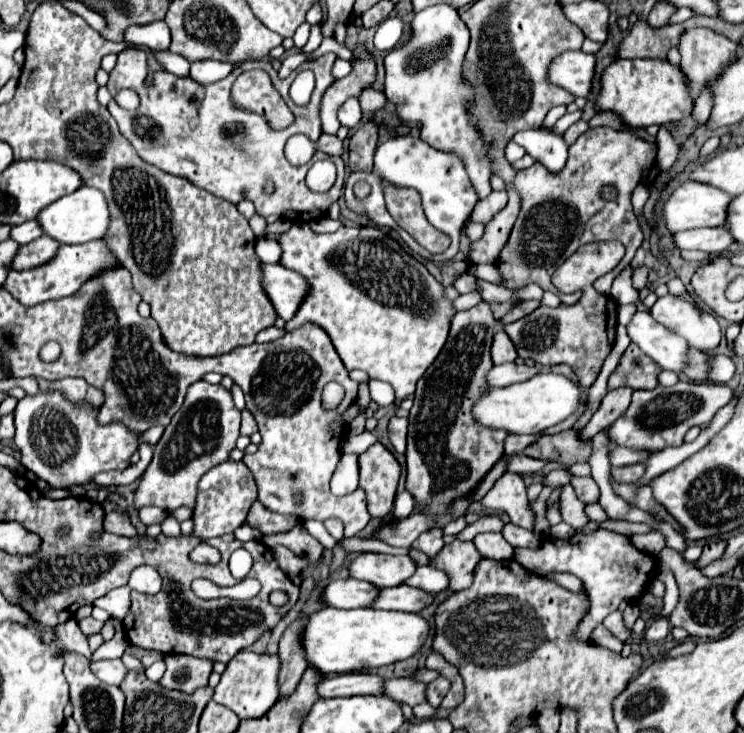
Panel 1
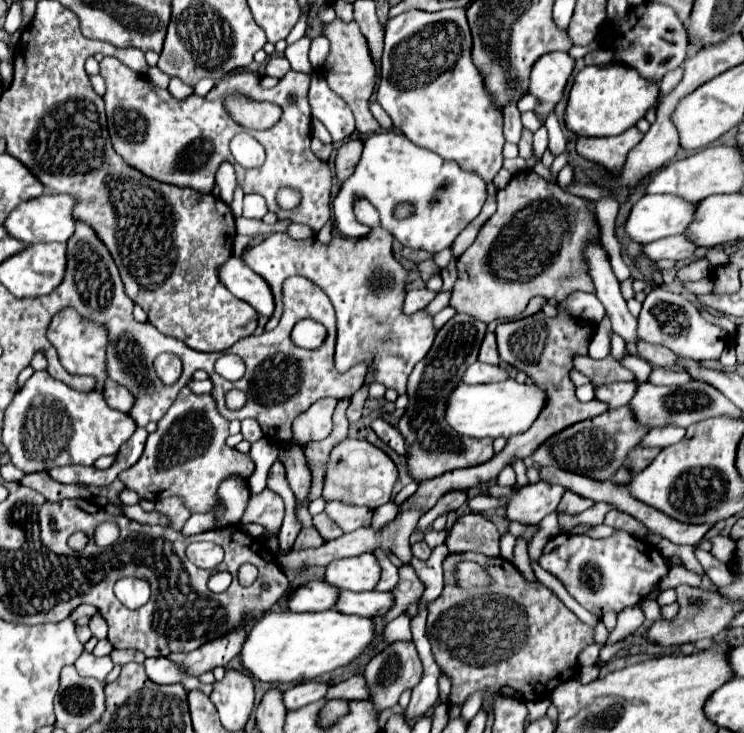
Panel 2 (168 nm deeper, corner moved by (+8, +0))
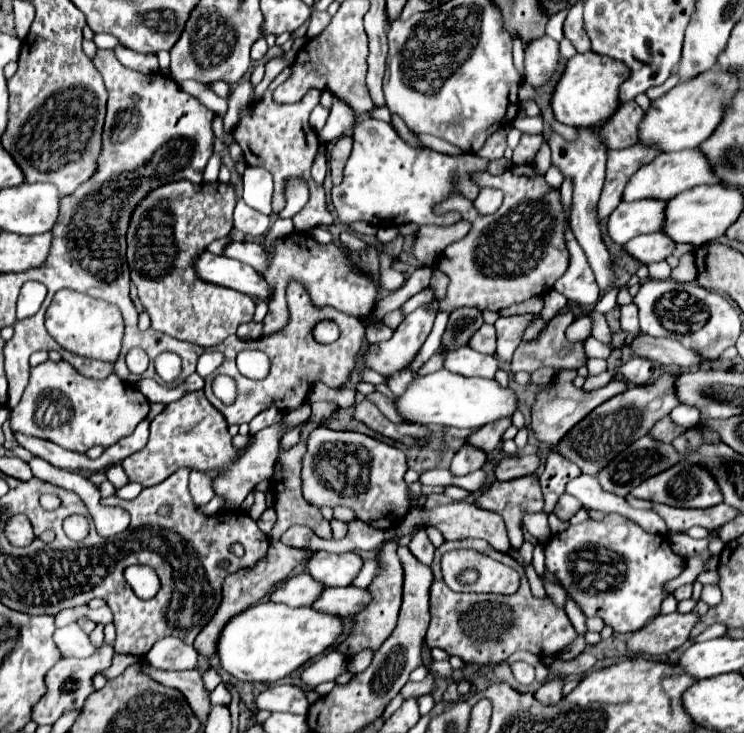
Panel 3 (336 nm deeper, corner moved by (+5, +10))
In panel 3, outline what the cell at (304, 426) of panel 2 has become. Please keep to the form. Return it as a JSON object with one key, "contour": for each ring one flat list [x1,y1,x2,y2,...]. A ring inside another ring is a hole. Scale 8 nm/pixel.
{"contour":[[203,390,187,392,183,398,165,406,165,410,151,422,149,442,143,450,127,456,121,466,131,482,143,486,155,486,171,476,179,468,189,468,197,472,217,472,213,478,215,496,225,498,227,510,239,510,249,490,257,484,271,480,275,474,279,458,279,442,283,434,291,432,295,426,283,428,283,424,273,424,257,434,257,442,247,448,235,448,231,434,227,432,227,420,223,414,205,398]]}

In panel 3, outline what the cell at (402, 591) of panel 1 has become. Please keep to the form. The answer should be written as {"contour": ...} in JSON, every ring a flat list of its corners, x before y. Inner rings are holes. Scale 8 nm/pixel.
{"contour":[[333,586,323,590,313,608,323,610,327,614,351,618,353,614,359,614,367,606,367,602,371,602,371,592,367,588]]}

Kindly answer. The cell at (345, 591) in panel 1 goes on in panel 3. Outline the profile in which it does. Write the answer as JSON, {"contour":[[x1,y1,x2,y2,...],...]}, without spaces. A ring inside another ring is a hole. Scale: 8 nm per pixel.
{"contour":[[303,572,297,576,291,576,287,582,279,584,271,592,273,602,283,602,287,606,311,606,315,598,319,598,323,592,323,584,319,580,311,578,311,574]]}

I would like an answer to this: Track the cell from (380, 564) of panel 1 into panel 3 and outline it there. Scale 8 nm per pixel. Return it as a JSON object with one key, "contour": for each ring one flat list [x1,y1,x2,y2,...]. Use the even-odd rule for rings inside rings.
{"contour":[[315,552,305,562,305,568,315,580,323,582,323,586,349,586,361,572,363,558,355,552,345,554]]}

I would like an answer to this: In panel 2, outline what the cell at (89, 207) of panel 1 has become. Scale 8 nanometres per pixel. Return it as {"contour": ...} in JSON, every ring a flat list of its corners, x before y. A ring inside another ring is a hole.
{"contour":[[40,194,38,198,26,200,24,204,16,206,8,220,4,220,4,228,8,236,24,242,24,244,36,244,36,242,66,242,74,234,74,218,72,218,72,206,74,198,68,194]]}

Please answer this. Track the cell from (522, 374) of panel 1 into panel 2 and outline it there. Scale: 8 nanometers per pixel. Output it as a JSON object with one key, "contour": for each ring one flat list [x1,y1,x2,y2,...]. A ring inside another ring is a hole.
{"contour":[[476,362,466,368,462,382,464,384,488,384,488,382,502,382,506,378,508,378,508,372,502,366]]}

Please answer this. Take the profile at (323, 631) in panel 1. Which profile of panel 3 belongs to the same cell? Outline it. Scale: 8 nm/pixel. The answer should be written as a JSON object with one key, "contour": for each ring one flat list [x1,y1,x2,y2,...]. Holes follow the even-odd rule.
{"contour":[[259,602,255,606,249,606,243,614,231,618,227,626,223,628,223,638,219,638,219,658,225,672,235,676,237,680,247,682,277,682,285,676,293,674,297,668,301,668,305,662,325,654,331,646,337,644,339,636,343,634,343,620,341,616,323,614,315,608,291,608,277,602]]}

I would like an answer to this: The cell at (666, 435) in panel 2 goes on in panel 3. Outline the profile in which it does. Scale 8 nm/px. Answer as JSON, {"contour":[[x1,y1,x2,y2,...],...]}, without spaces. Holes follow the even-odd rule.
{"contour":[[677,406,671,410,669,414,671,420,675,420,673,424,679,424,679,426,695,426,699,422,699,410,697,408,691,408,691,406]]}

